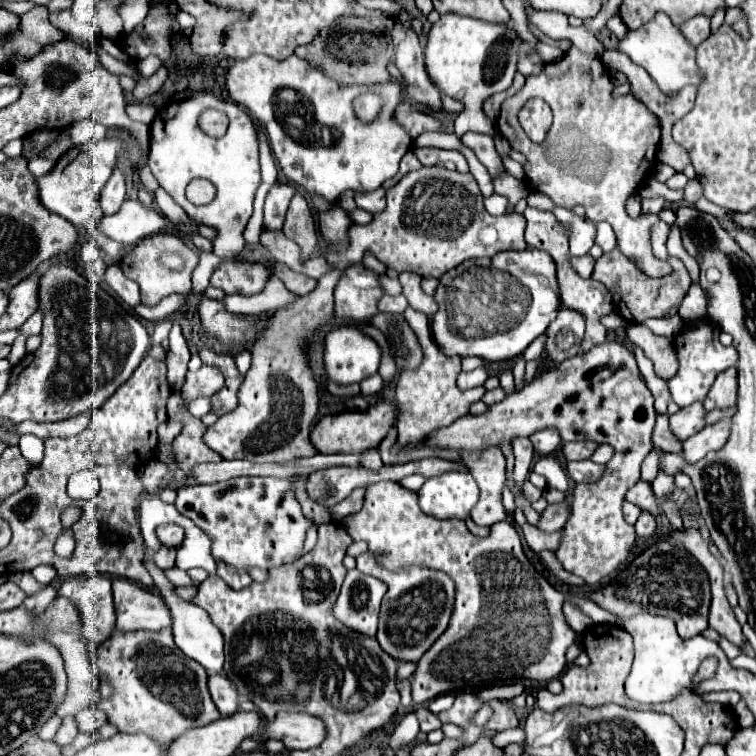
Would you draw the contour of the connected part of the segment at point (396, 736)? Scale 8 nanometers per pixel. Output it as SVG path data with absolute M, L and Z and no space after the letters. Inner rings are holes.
M406 713L406 715L400 719L400 723L396 725L396 729L392 731L388 745L392 747L392 751L398 751L398 749L406 747L406 745L410 743L410 739L416 737L418 731L420 731L420 727L418 727L416 715L414 715L414 713Z

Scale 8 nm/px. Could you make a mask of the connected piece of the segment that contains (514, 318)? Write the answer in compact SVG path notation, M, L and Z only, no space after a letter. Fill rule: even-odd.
M526 247L524 251L498 253L488 259L470 259L440 277L434 301L438 303L438 311L430 317L430 329L434 323L432 335L442 353L448 353L448 357L476 355L488 363L508 361L522 355L522 351L546 331L548 323L556 319L560 307L556 265L546 251L532 247Z

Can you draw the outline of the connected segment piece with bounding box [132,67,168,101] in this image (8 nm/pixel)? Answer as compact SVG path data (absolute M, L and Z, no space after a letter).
M160 67L152 77L140 77L140 81L136 83L136 89L132 93L134 101L142 101L142 99L158 93L166 79L168 79L168 69L166 67Z

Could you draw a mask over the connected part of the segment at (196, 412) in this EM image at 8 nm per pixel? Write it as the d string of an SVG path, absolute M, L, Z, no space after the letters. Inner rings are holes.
M196 399L192 403L188 403L188 411L194 415L194 417L202 417L210 411L210 399Z

